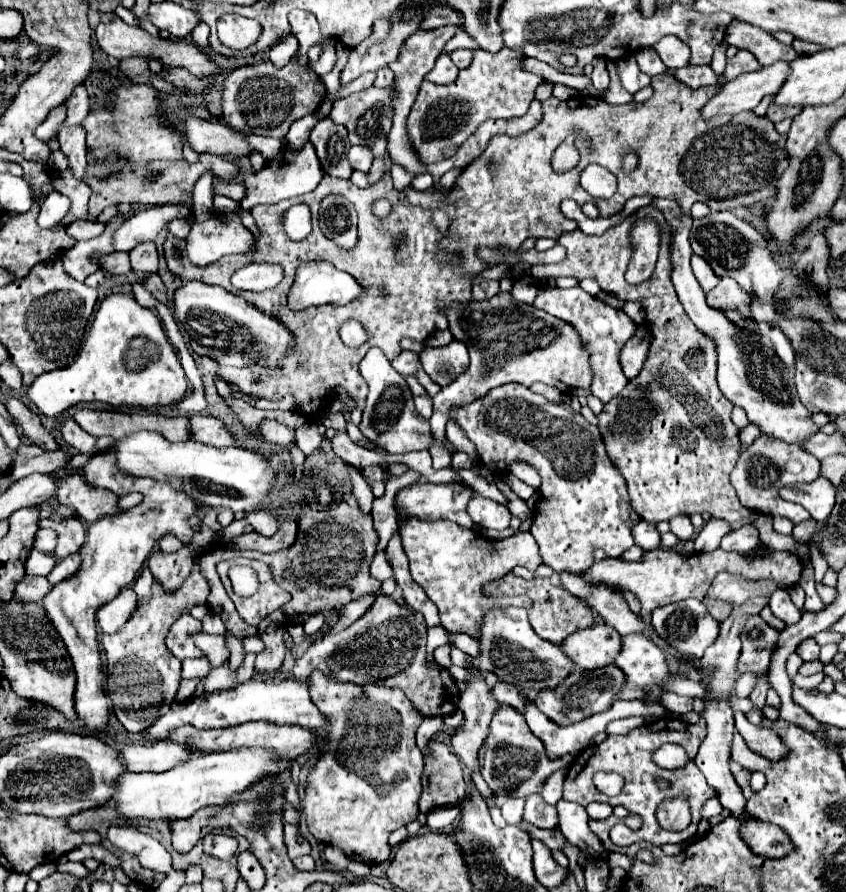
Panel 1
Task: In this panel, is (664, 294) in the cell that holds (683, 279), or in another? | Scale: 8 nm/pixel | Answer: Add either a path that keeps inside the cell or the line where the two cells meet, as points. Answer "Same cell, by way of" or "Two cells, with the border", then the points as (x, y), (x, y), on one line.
Two cells, with the border (670, 227), (671, 245), (669, 246), (669, 256), (671, 256), (672, 260), (672, 283), (686, 313), (694, 322), (694, 325), (704, 333)

